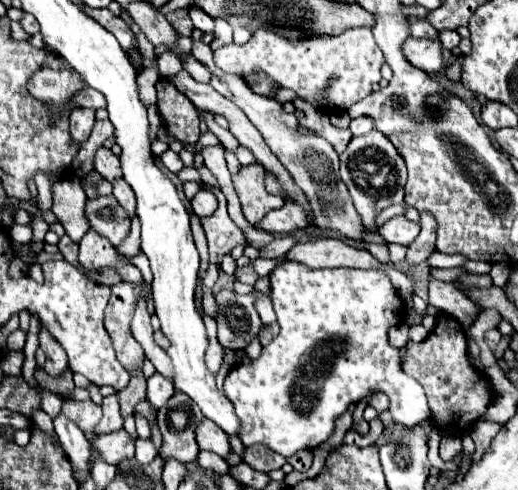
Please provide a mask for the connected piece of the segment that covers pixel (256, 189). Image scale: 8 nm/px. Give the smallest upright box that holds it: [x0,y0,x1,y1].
[233,164,283,224]

